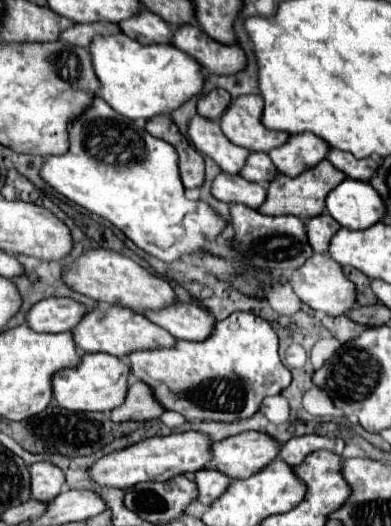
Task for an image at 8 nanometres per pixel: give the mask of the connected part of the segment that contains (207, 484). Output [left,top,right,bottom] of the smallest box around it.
[196,469,228,505]

